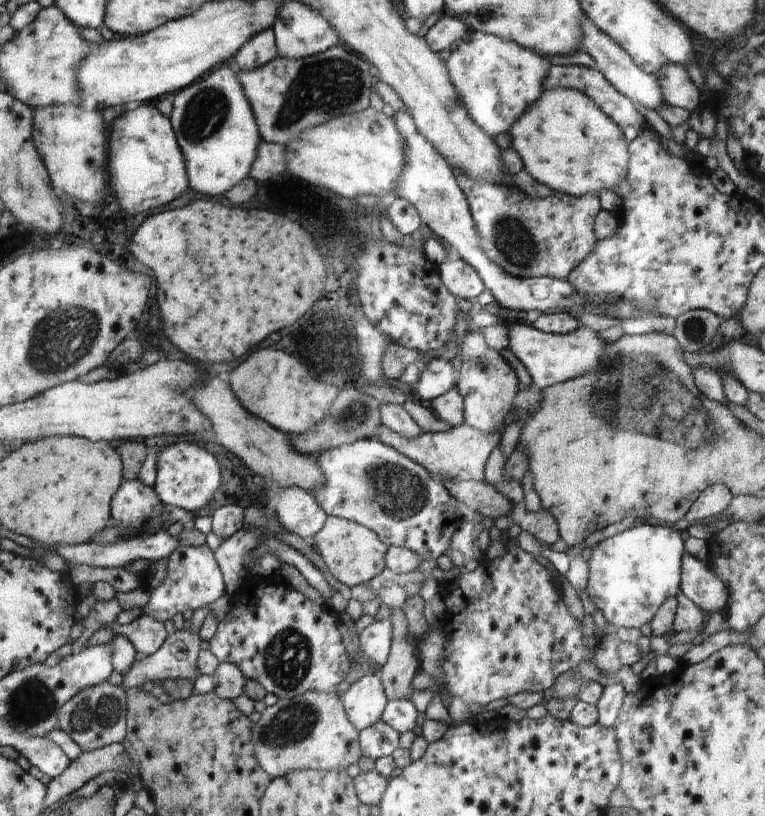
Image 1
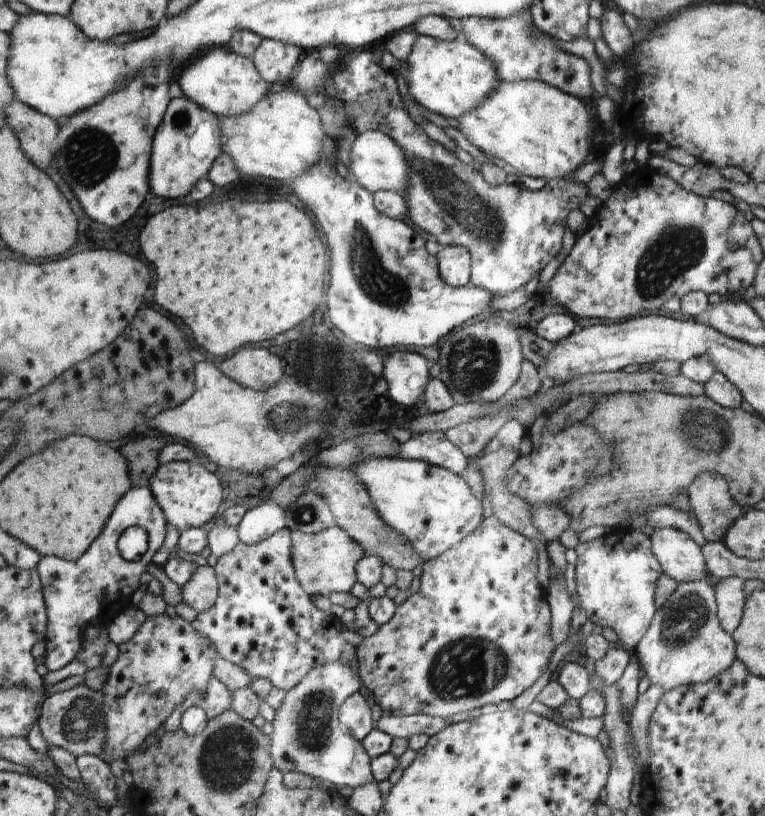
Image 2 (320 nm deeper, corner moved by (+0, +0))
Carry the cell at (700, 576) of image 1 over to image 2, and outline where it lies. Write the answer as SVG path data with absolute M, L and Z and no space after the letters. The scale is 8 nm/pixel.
M657 528L649 537L653 542L653 553L670 578L683 583L702 580L704 576L708 576L703 550L684 531L677 528Z

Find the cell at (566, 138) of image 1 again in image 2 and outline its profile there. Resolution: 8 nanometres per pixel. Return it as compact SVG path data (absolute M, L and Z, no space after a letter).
M498 81L495 89L476 109L455 118L458 129L469 141L491 158L500 158L520 175L546 180L564 179L586 160L590 152L590 114L574 95L558 90L542 81Z

